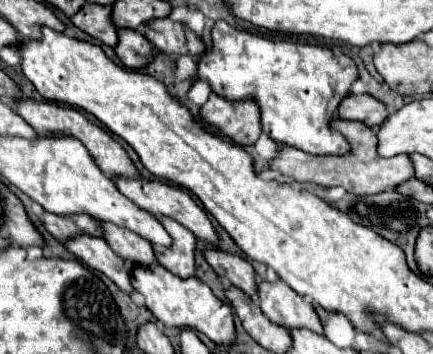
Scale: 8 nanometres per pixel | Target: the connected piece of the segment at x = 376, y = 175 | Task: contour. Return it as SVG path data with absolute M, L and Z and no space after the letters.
M335 119L333 129L337 129L349 141L349 145L351 145L349 155L343 155L343 157L337 157L337 155L311 157L309 153L281 145L281 153L277 159L271 161L271 169L277 169L283 175L293 177L295 185L301 185L301 183L315 183L315 185L323 185L323 187L337 187L339 185L339 187L345 187L345 191L349 191L353 195L375 195L375 193L387 191L391 187L397 187L415 175L415 169L413 169L409 155L401 153L401 155L391 157L391 159L379 157L377 135L367 125L361 125L357 121Z

